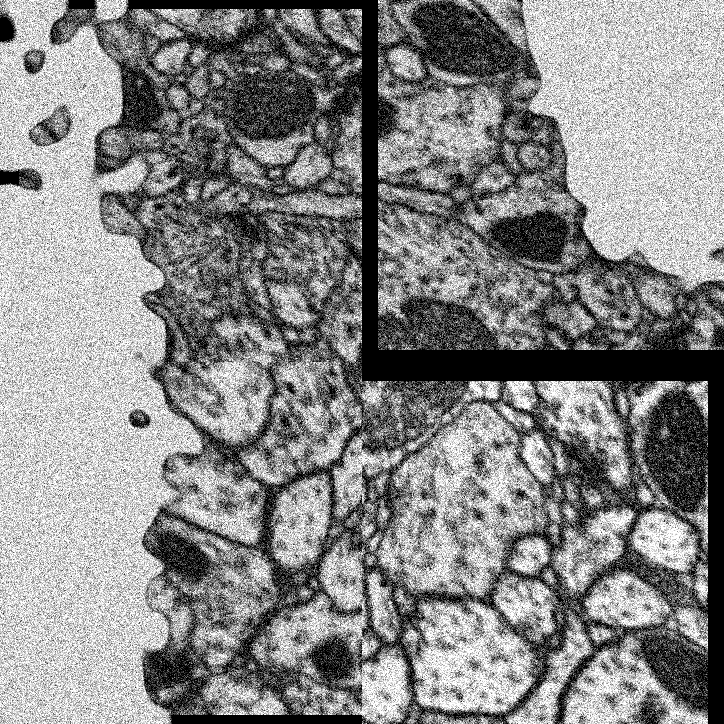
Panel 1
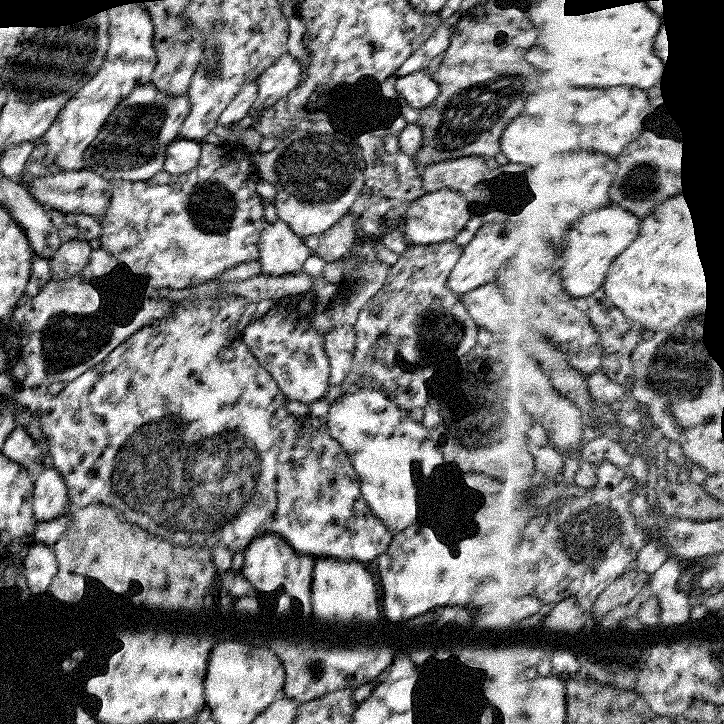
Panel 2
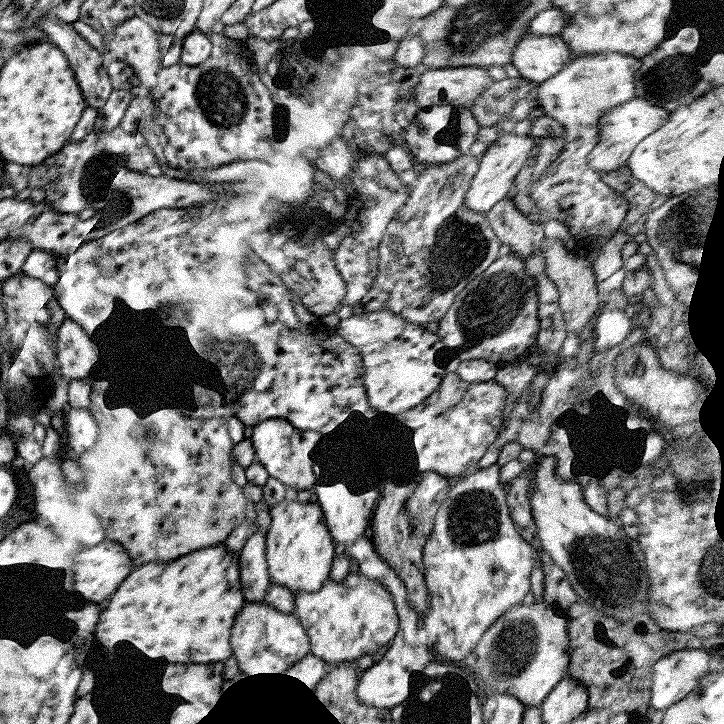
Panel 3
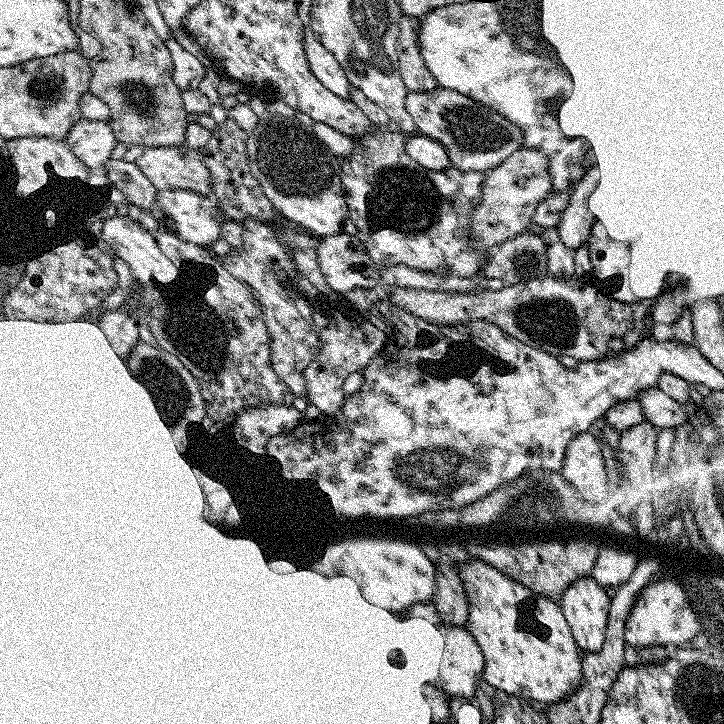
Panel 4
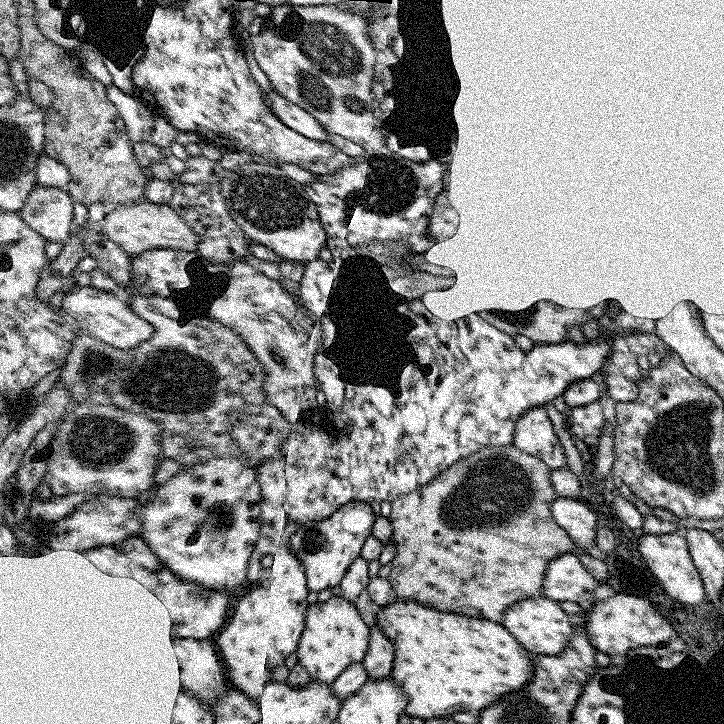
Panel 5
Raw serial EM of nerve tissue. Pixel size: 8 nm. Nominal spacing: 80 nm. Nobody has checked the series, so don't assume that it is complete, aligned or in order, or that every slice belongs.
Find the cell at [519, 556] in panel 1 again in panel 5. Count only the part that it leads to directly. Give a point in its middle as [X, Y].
[569, 582]

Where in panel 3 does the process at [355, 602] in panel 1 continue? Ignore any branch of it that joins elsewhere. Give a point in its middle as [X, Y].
[296, 551]

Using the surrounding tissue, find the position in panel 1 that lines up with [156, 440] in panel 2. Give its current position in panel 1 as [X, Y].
[445, 324]

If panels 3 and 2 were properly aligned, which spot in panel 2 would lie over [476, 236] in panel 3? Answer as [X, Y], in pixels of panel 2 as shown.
[453, 319]

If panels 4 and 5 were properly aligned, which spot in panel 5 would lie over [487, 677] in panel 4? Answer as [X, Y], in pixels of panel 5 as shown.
[416, 711]

